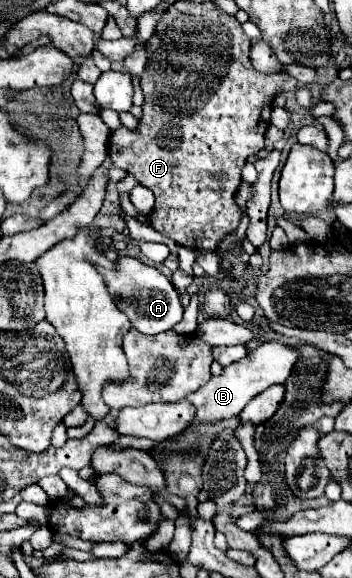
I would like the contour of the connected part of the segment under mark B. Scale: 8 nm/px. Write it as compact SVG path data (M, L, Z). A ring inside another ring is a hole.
M269 341L269 343L263 343L261 347L249 351L245 359L231 363L227 369L223 369L221 375L213 375L203 387L199 387L197 391L193 391L185 397L195 407L193 425L205 423L205 421L221 421L221 419L237 417L255 395L259 395L261 391L265 391L267 387L271 387L275 383L283 383L287 379L287 375L291 373L291 367L295 365L297 357L299 357L297 351L293 351L289 345L279 343L279 341Z

